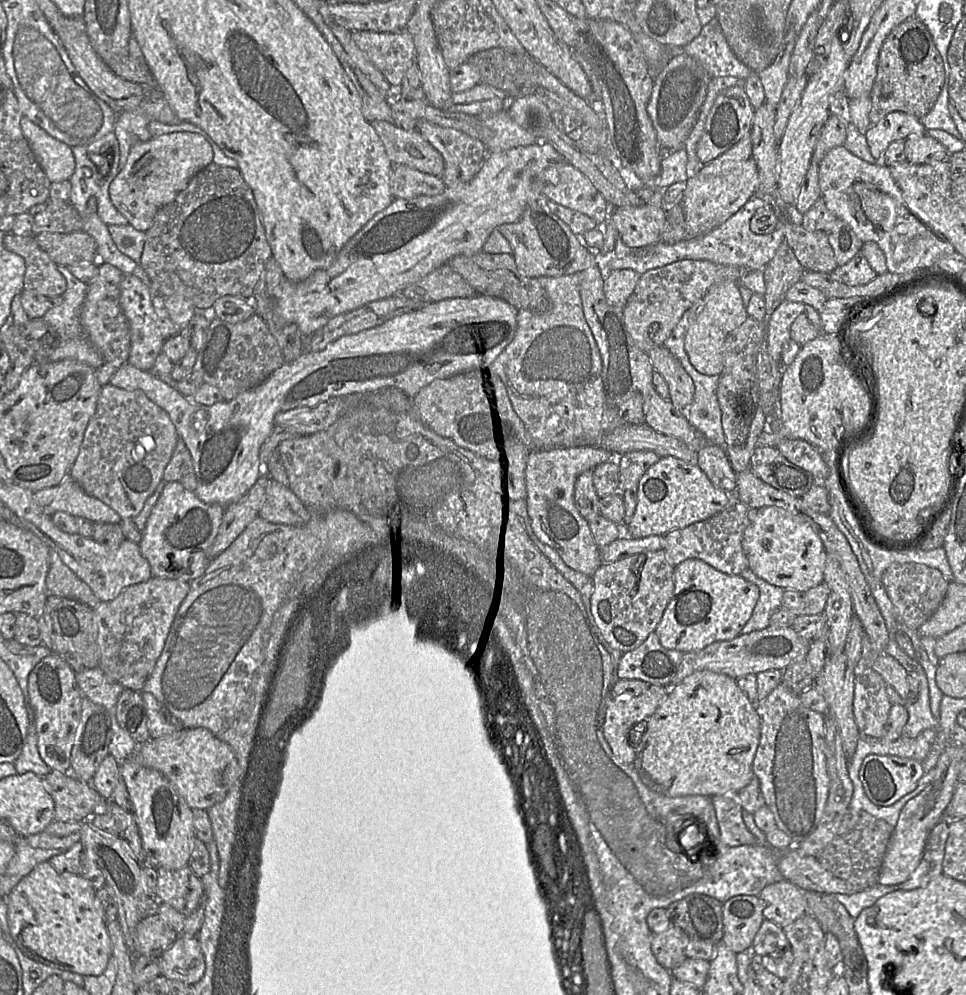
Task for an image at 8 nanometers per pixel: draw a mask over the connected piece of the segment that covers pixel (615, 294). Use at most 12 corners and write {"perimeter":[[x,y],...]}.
{"perimeter":[[616,269],[604,279],[609,304],[624,307],[639,275]]}

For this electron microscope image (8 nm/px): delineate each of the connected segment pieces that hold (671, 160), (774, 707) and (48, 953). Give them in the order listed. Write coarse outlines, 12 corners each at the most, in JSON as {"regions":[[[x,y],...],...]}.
{"regions":[[[685,150],[664,152],[660,174],[644,185],[663,190],[692,176]],[[783,683],[756,703],[753,760],[795,846],[827,802],[824,716]],[[38,864],[5,898],[38,963],[101,975],[112,942],[80,874]]]}

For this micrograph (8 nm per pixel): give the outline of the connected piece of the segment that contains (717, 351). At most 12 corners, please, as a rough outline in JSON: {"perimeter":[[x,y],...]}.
{"perimeter":[[736,280],[689,309],[684,347],[702,374],[720,376],[725,340],[748,317]]}

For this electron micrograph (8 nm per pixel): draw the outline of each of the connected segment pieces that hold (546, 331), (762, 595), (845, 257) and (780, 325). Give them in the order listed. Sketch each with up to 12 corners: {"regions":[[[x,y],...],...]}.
{"regions":[[[581,274],[536,278],[489,365],[541,450],[621,426]],[[750,569],[740,575],[759,588],[758,602],[741,634],[766,629],[785,590]],[[838,218],[824,232],[838,266],[860,253],[864,244]],[[783,300],[767,327],[770,356],[779,364],[790,329],[805,305]]]}

